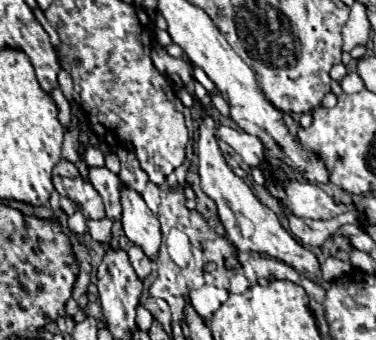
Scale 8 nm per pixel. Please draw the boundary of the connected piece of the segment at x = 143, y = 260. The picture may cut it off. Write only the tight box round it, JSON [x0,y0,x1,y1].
[128,245,152,279]

